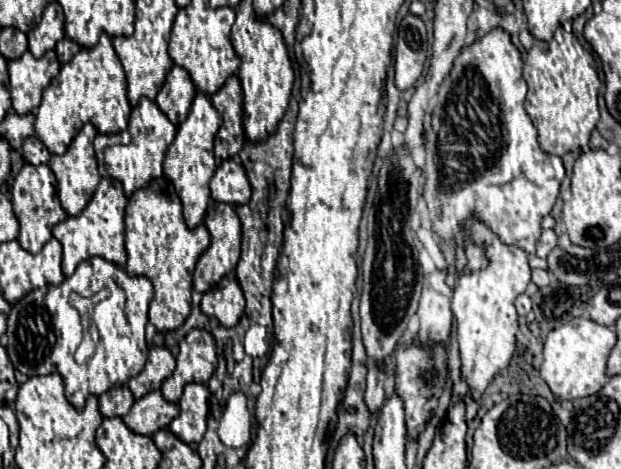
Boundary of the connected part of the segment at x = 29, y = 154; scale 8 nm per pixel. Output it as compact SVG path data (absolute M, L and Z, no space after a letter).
M28 136L22 144L22 158L28 164L38 166L38 164L46 164L50 160L50 152L46 150L46 146L36 136Z

